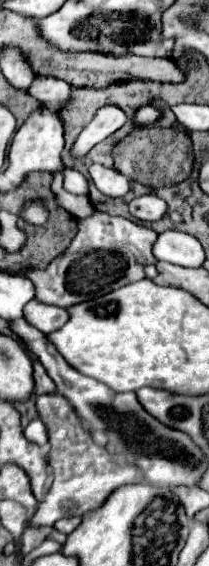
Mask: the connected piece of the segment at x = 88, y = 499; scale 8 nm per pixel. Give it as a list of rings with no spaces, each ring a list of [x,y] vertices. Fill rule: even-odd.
[[[41,395],[35,401],[37,413],[41,421],[47,427],[49,435],[49,455],[47,461],[53,469],[53,485],[45,493],[45,499],[39,503],[35,515],[27,521],[29,527],[43,527],[43,525],[53,525],[57,519],[63,517],[73,517],[73,515],[85,515],[93,509],[97,509],[111,491],[115,491],[121,485],[127,483],[139,483],[143,481],[137,475],[135,467],[117,467],[113,465],[109,453],[103,447],[97,447],[91,441],[91,435],[83,431],[77,415],[73,413],[71,405],[67,399],[61,395]]]

